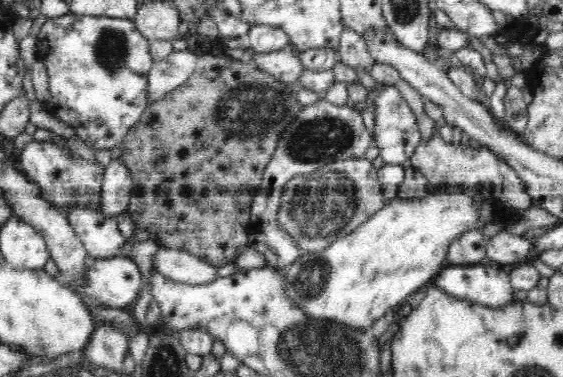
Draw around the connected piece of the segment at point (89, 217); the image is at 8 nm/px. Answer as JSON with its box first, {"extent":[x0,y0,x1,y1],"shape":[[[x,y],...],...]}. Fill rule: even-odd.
{"extent":[67,208,127,260],"shape":[[[75,208],[67,221],[87,249],[90,260],[124,256],[119,248],[127,241],[119,231],[116,217],[102,216],[92,208]]]}

